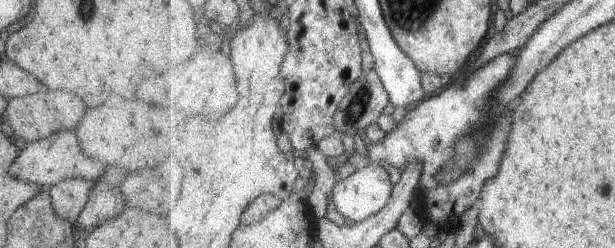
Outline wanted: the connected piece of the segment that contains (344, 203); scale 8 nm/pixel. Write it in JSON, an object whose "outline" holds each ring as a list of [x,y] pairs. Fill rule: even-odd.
{"outline":[[[371,163],[368,167],[353,173],[349,178],[340,178],[337,181],[333,190],[333,202],[345,219],[349,218],[358,223],[381,212],[390,203],[395,187],[396,184],[393,184],[391,174],[385,168],[385,164]]]}

